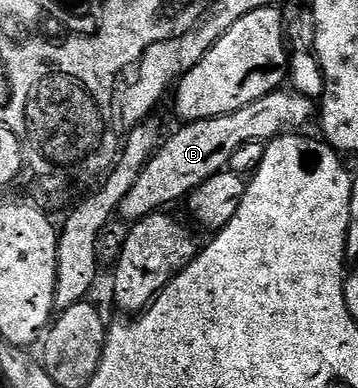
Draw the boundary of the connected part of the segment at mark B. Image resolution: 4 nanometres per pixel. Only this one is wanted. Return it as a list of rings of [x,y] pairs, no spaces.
[[[278,90],[259,98],[259,102],[251,102],[251,106],[243,106],[243,110],[235,110],[231,114],[216,116],[210,120],[186,123],[181,126],[185,128],[179,129],[170,140],[168,137],[163,146],[158,147],[139,174],[135,186],[127,190],[127,198],[123,198],[119,209],[120,219],[136,222],[153,212],[168,209],[168,204],[173,204],[176,200],[184,201],[189,193],[207,182],[207,178],[211,178],[216,172],[226,171],[239,146],[247,146],[251,142],[268,142],[290,130],[304,129],[301,127],[312,116],[314,119],[315,104],[310,97],[292,90]]]

